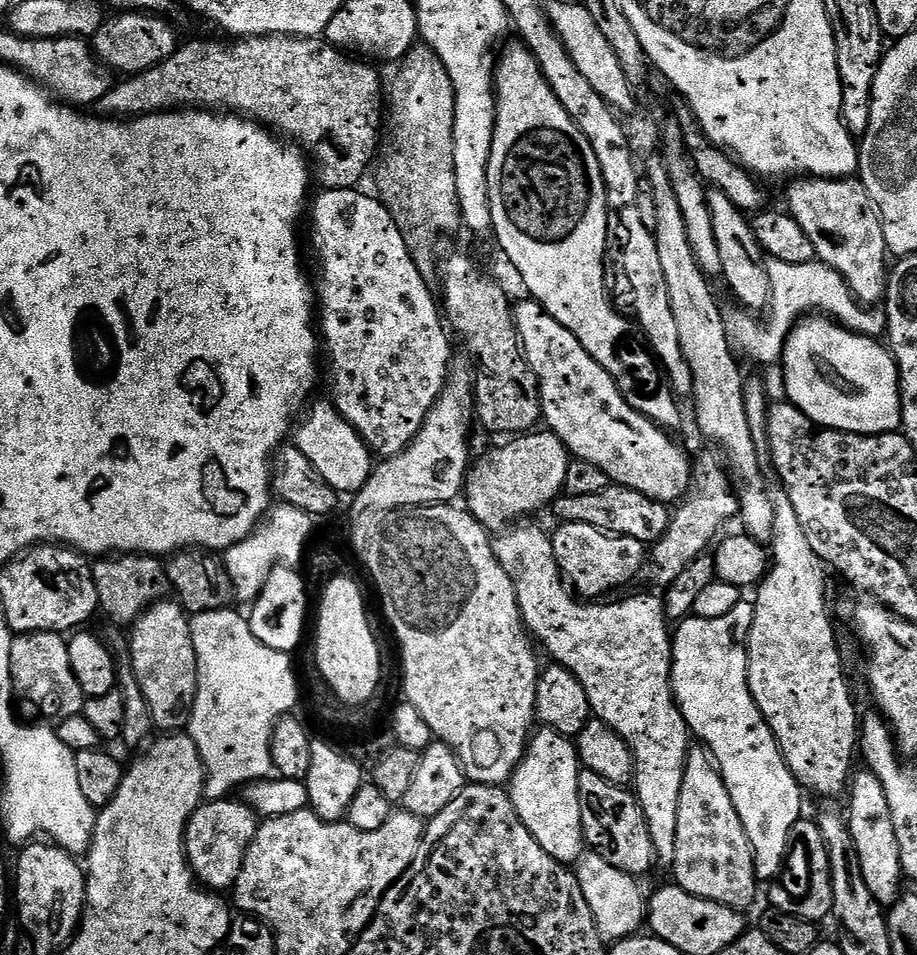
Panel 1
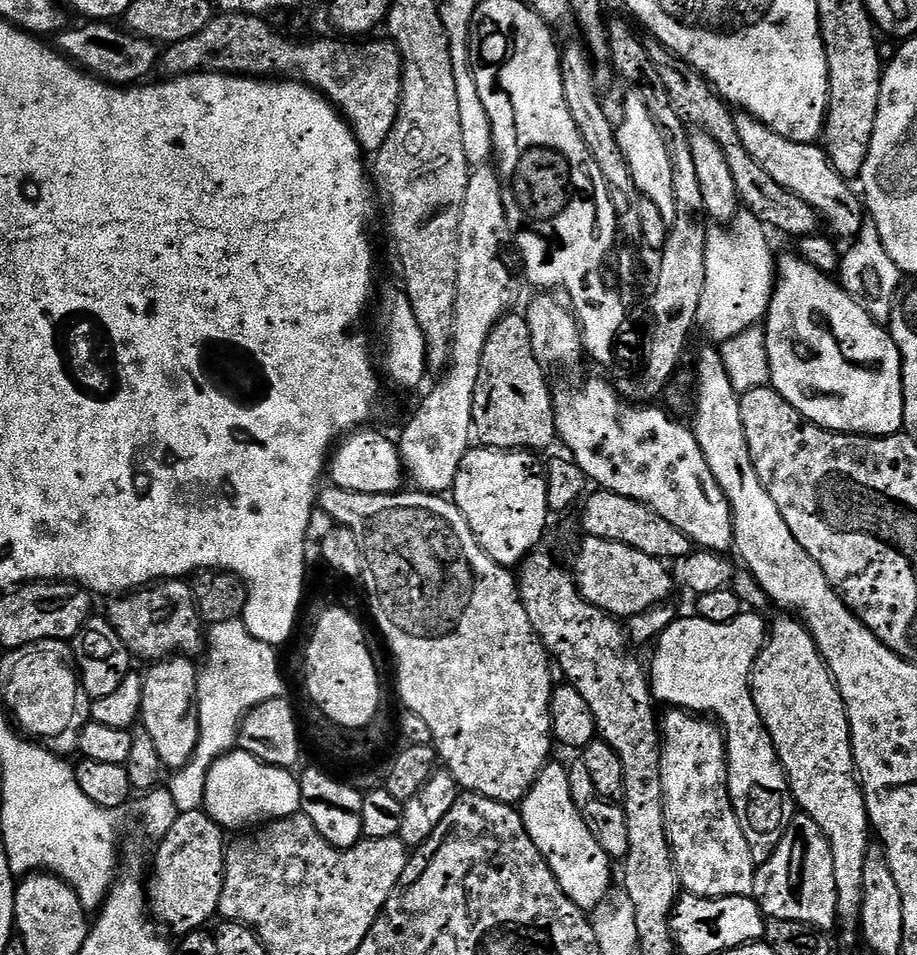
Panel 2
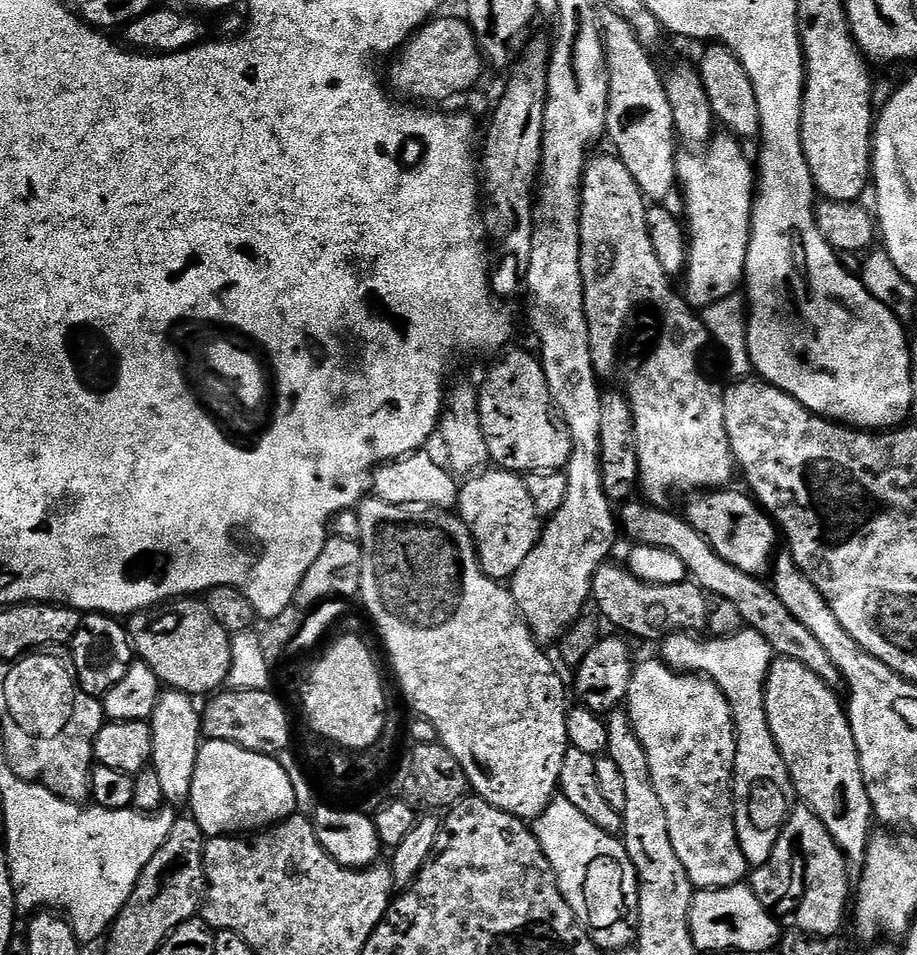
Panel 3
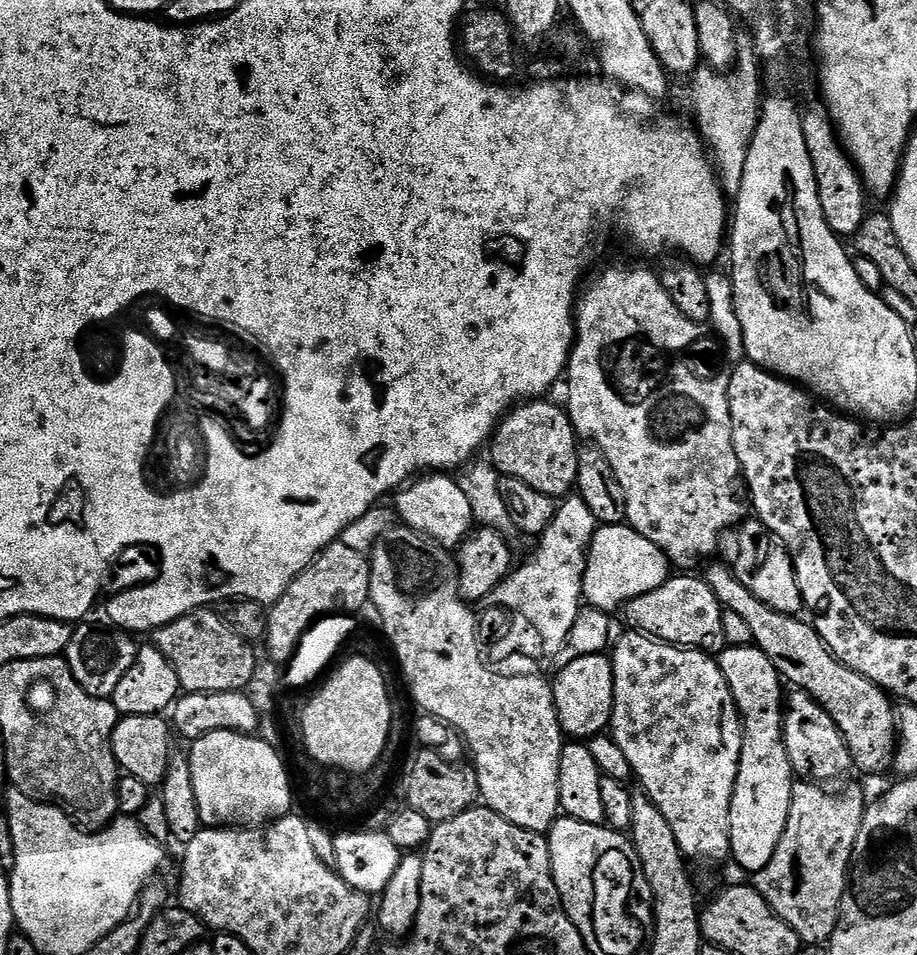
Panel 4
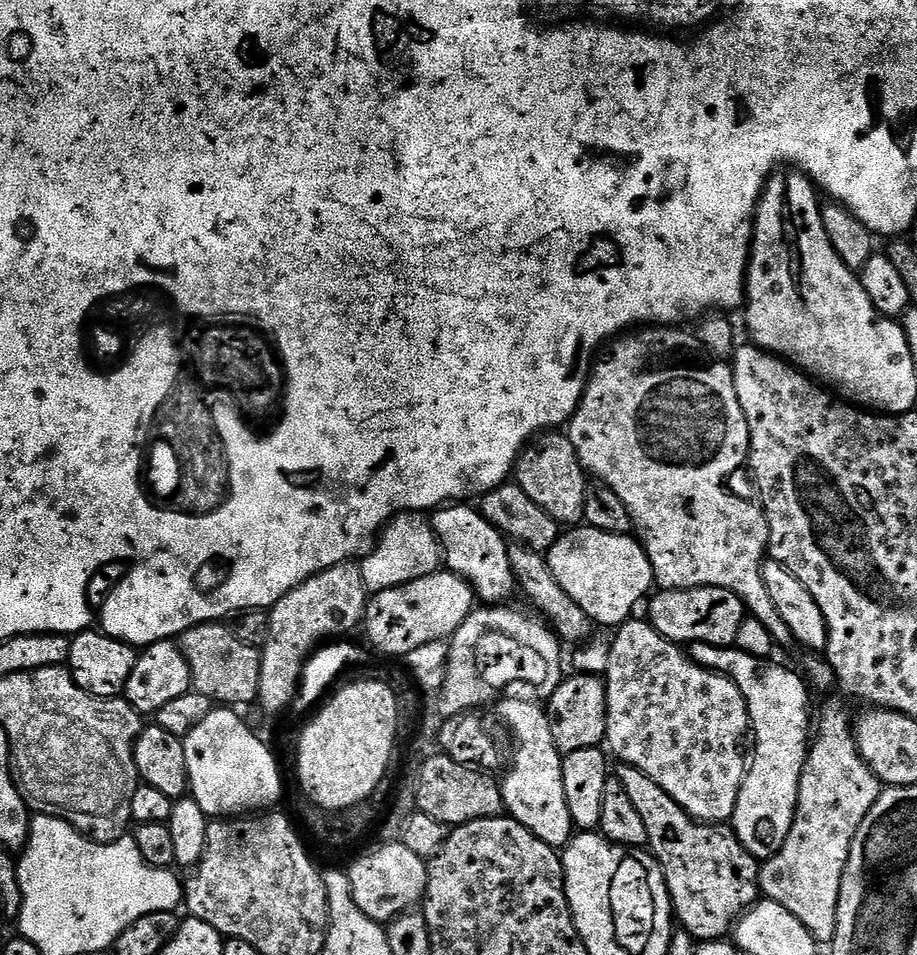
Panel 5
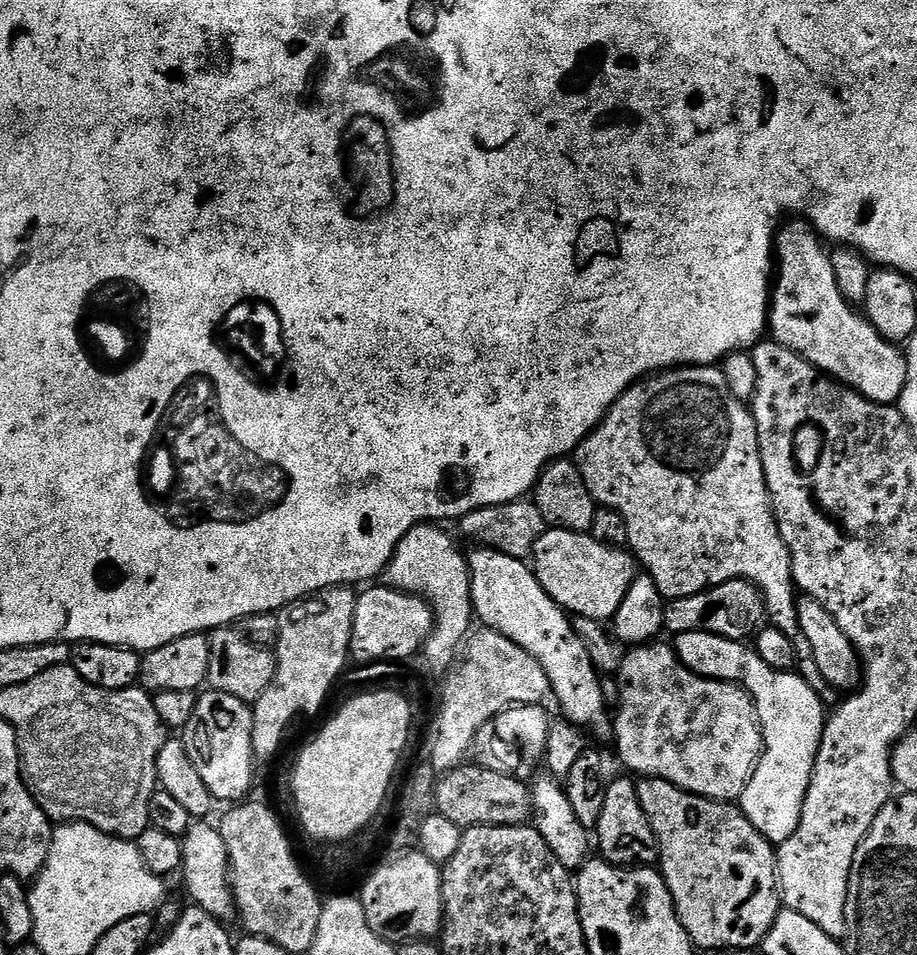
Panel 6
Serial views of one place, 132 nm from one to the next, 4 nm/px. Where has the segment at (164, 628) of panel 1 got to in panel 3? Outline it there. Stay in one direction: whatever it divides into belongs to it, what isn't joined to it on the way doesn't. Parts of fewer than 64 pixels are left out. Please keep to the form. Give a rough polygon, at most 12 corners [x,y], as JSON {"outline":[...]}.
{"outline":[[184,692],[154,706],[152,762],[165,805],[192,799],[201,709]]}

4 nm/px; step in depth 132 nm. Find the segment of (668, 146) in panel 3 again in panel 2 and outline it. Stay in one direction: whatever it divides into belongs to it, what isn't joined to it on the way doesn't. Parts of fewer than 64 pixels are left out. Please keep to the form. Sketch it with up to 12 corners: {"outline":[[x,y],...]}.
{"outline":[[634,94],[616,124],[618,146],[643,199],[670,226],[670,154]]}

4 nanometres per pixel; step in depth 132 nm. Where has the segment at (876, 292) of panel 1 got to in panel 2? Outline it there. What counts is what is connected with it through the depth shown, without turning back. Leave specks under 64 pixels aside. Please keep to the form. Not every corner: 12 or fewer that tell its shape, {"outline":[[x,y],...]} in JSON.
{"outline":[[747,114],[750,158],[812,206],[833,237],[859,236],[865,205],[819,143]]}

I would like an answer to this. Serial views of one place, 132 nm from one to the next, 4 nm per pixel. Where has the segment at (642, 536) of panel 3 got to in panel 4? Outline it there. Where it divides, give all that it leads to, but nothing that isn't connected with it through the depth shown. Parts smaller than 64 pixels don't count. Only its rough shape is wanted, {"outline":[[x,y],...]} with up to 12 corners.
{"outline":[[729,565],[718,602],[793,689],[834,718],[853,765],[891,769],[898,712],[807,619],[758,602]]}

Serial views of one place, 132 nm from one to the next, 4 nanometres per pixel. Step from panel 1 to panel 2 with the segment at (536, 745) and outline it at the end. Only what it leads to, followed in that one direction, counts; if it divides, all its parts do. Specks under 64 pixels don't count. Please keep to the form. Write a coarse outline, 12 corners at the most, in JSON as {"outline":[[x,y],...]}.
{"outline":[[549,762],[518,811],[580,908],[613,891],[614,864]]}

